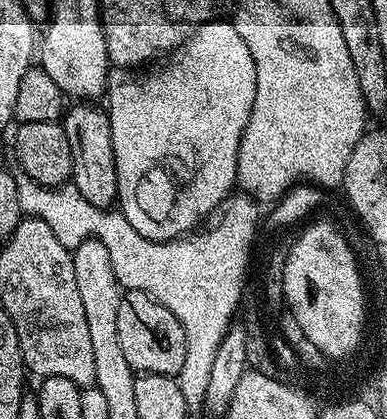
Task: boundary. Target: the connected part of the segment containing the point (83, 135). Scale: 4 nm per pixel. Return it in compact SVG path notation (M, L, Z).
M74 103L65 110L60 124L64 135L68 135L68 147L72 151L70 176L76 191L92 203L92 207L109 209L118 200L116 183L116 155L112 151L112 127L110 114L105 108L97 109L94 103Z

